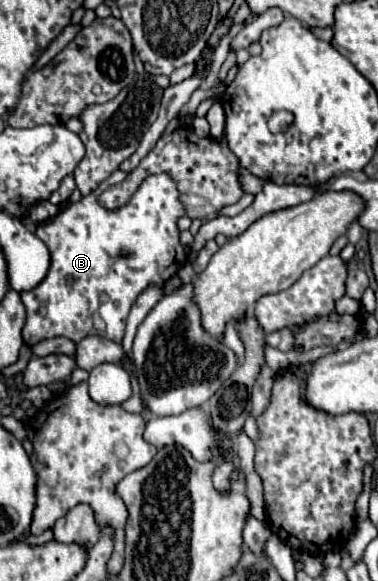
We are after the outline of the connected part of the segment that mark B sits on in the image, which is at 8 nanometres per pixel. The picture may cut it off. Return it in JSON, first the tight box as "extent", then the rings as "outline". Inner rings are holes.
{"extent":[20,171,186,345],"outline":[[[114,171],[96,191],[36,227],[34,235],[50,251],[50,269],[40,285],[20,293],[26,307],[26,323],[22,327],[26,345],[52,337],[68,337],[78,343],[88,333],[100,333],[120,343],[126,317],[140,291],[152,283],[162,285],[186,265],[186,251],[180,245],[176,227],[178,217],[186,213],[178,201],[174,181],[166,173],[148,175],[130,201],[118,209],[106,209],[98,203],[98,195],[104,189],[122,183],[126,177],[128,173]],[[98,317],[100,325],[94,327]]]}

